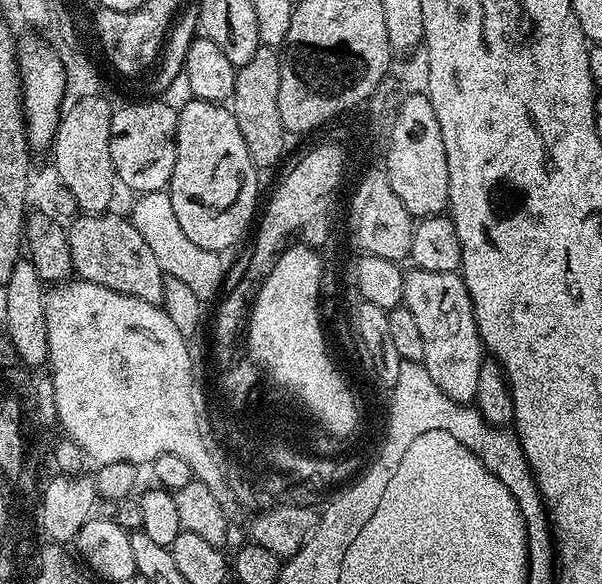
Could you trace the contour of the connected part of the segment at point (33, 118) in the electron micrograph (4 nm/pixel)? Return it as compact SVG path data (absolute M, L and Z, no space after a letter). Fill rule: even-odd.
M27 39L18 44L19 78L23 85L23 117L27 120L27 142L32 148L50 148L65 111L66 73L60 52L46 47L39 39Z

